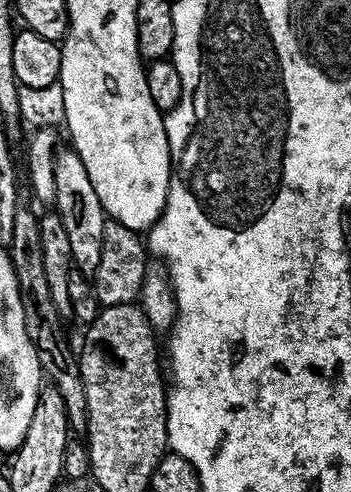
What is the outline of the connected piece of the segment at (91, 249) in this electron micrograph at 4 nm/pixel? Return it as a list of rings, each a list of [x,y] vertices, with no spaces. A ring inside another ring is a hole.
[[[68,146],[57,154],[50,179],[54,182],[56,191],[54,211],[62,218],[62,226],[66,226],[72,263],[77,271],[80,270],[87,276],[95,275],[102,258],[102,230],[106,217],[102,202],[98,202],[98,193],[94,191],[94,182],[90,182],[90,174],[86,174],[86,166],[82,166],[80,155]]]

